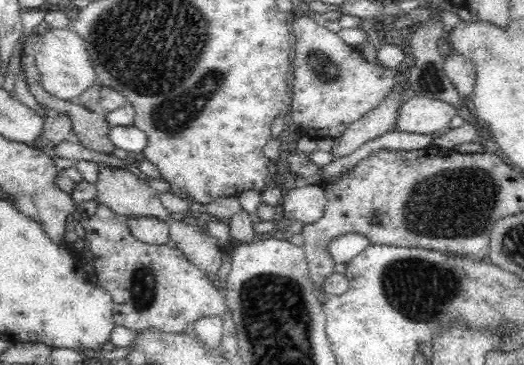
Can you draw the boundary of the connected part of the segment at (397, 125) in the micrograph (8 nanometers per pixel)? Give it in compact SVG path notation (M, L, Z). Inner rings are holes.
M416 95L398 111L391 131L430 135L448 127L455 116L452 104Z

